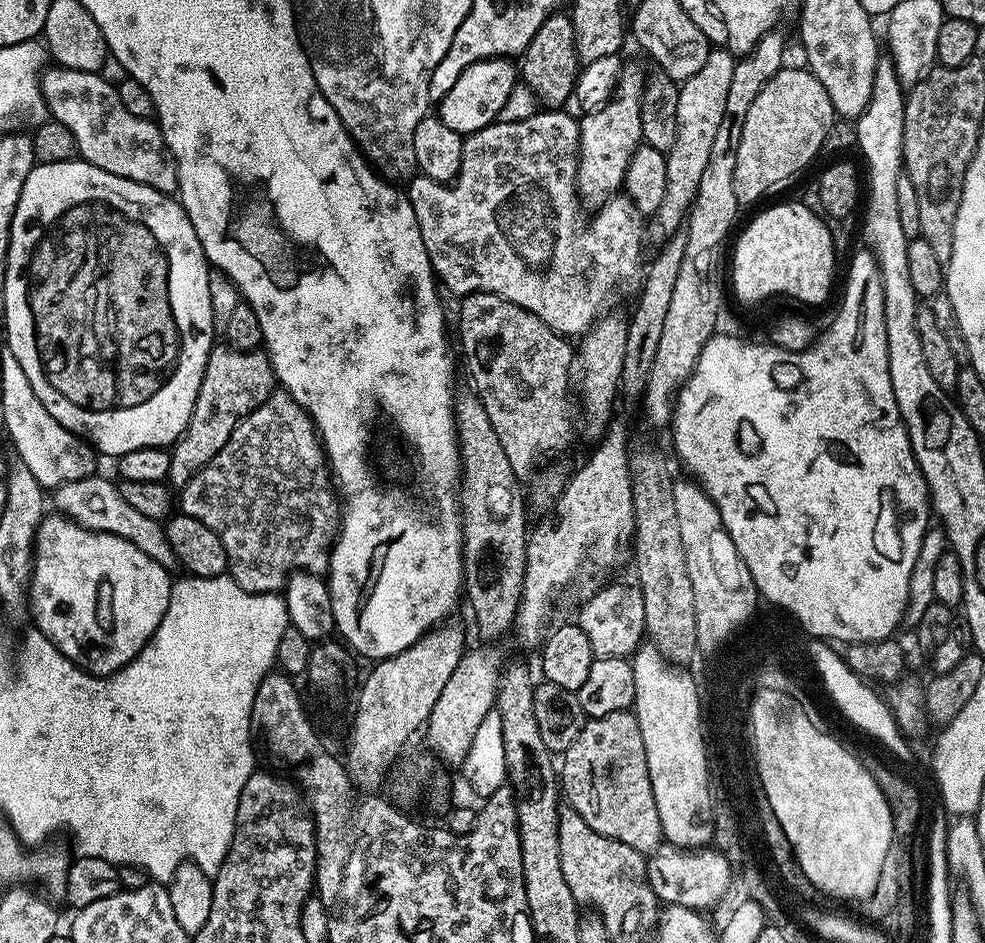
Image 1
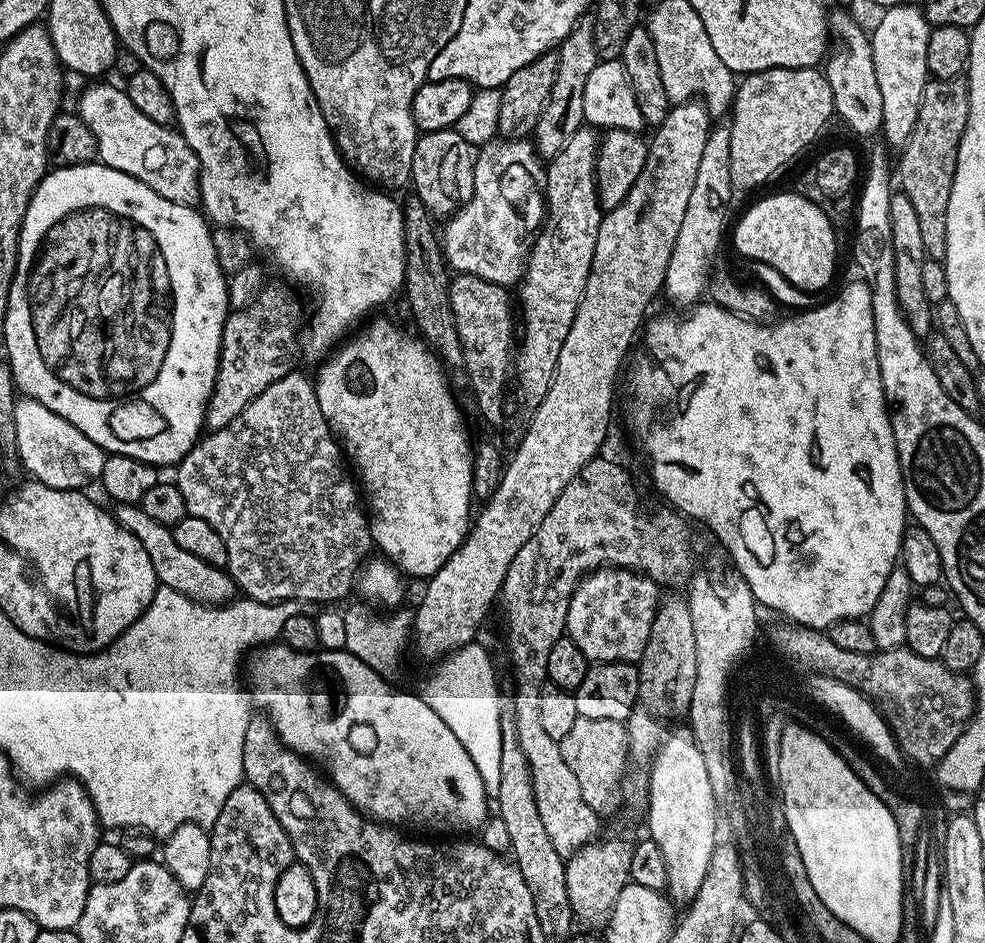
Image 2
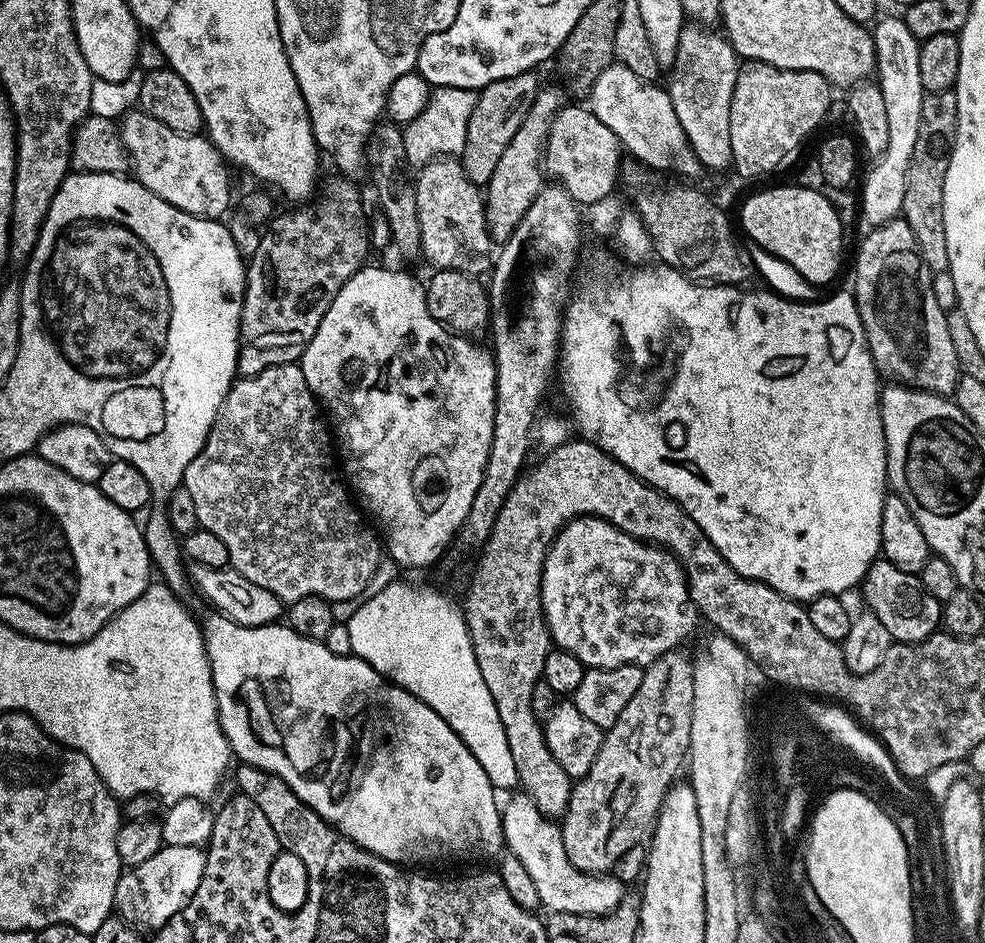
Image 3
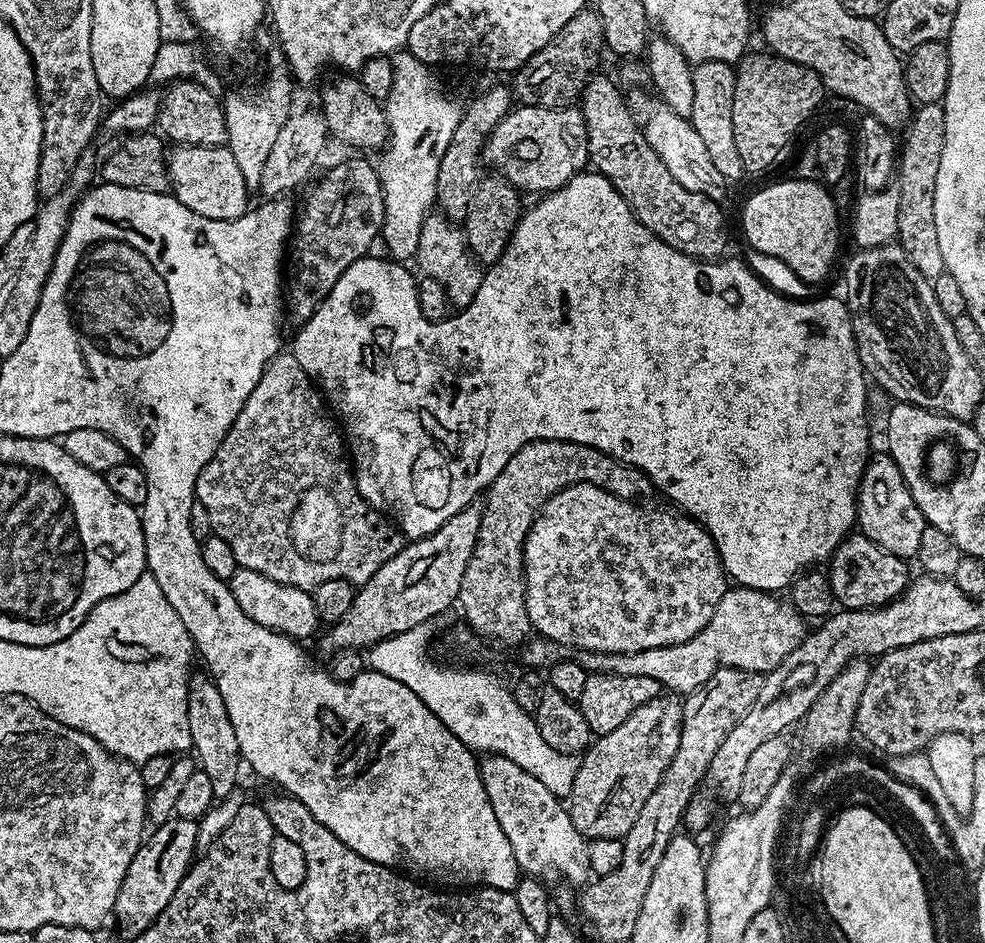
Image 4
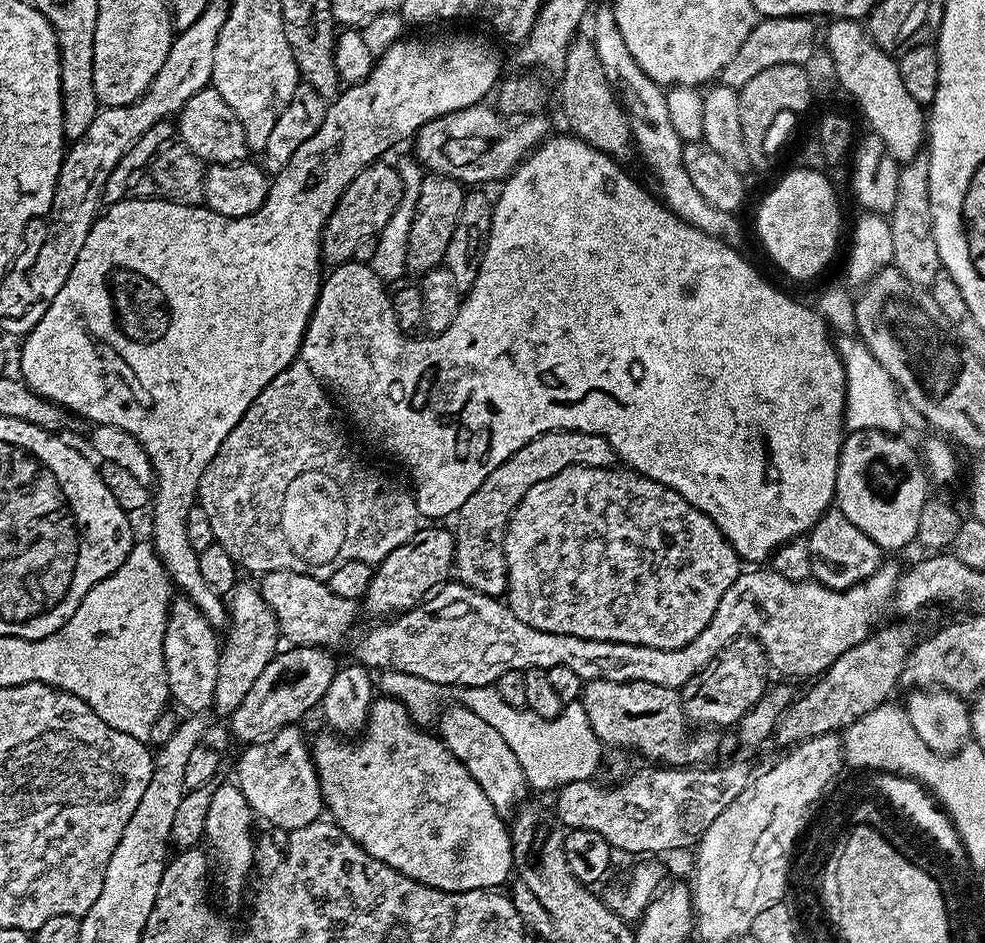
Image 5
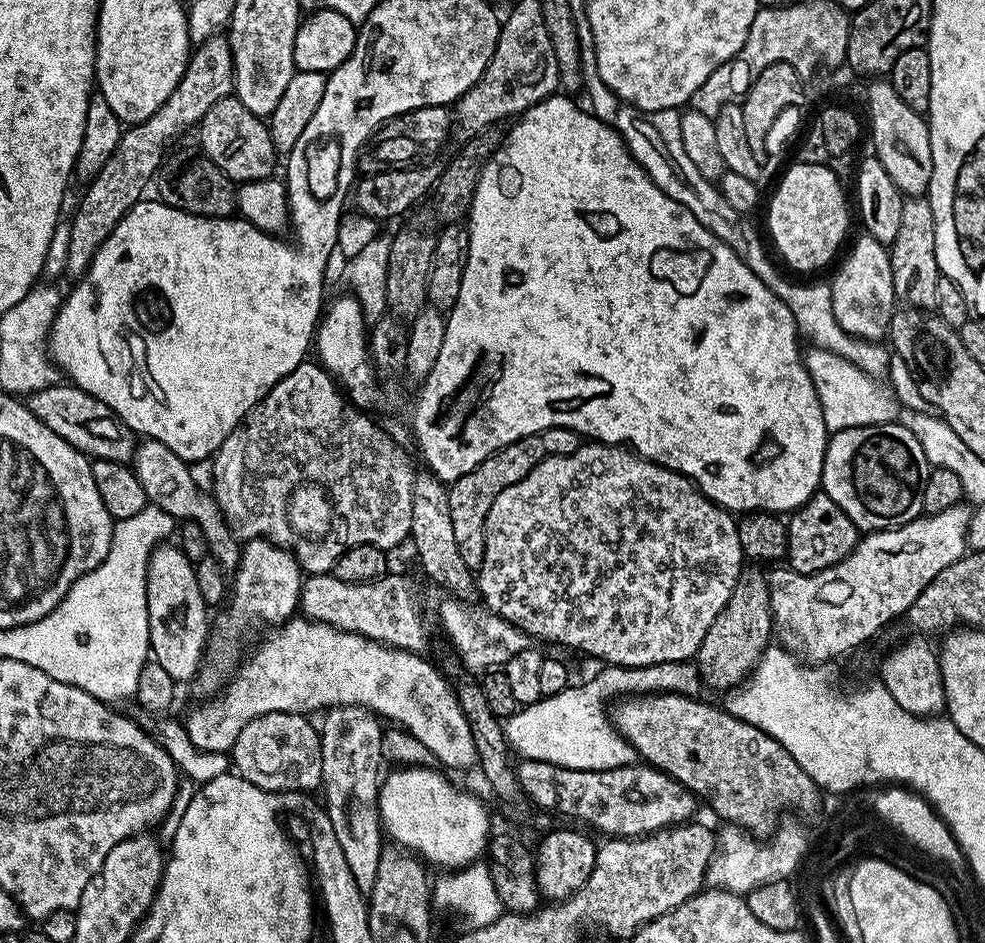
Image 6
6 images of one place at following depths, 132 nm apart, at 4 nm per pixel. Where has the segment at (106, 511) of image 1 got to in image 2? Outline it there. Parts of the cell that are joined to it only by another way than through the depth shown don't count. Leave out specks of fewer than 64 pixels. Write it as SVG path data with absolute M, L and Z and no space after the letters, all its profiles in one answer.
M116 504L114 515L127 532L142 542L142 550L150 558L150 566L163 587L178 590L178 594L209 606L219 606L237 599L236 583L225 569L210 566L210 562L202 562L202 558L194 558L194 554L186 554L186 550L174 542L172 529L154 522L154 518L150 518L139 504Z

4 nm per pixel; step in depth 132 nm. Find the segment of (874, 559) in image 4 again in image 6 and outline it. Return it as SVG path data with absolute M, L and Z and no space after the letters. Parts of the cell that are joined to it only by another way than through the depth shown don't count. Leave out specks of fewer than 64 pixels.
M823 490L815 492L802 507L787 517L788 555L787 567L809 576L826 570L846 559L856 549L858 529L854 522Z

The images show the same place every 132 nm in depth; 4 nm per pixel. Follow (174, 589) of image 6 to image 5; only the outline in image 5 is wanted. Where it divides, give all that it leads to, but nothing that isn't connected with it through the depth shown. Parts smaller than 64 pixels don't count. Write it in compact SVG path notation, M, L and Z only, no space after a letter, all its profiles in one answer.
M176 598L169 603L168 621L164 631L164 665L168 694L173 701L177 700L185 708L185 713L204 714L212 708L221 647L217 631L210 622L206 622L202 610L198 610L194 602L186 598Z

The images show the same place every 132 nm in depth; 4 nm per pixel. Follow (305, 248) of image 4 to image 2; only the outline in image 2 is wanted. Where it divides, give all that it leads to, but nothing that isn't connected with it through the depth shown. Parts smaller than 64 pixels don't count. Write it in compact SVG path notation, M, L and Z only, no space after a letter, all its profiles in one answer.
M269 283L257 294L251 307L229 311L222 330L220 369L216 371L216 385L204 415L204 423L209 429L225 428L234 422L266 386L274 386L278 378L293 371L291 356L298 352L302 316L300 320L299 302L287 292L287 287L284 288Z

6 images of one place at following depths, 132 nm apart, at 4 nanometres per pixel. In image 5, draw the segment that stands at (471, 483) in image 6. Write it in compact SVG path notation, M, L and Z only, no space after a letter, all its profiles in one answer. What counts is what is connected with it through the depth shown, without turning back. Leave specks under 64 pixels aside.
M565 428L558 432L543 432L538 438L526 442L466 502L462 502L459 512L455 513L456 558L454 576L459 583L468 588L478 590L487 596L503 597L508 591L508 571L506 570L506 554L504 539L506 526L522 498L526 498L526 490L530 486L538 486L538 482L546 482L546 478L554 478L554 474L562 474L570 466L594 466L610 468L617 463L616 451L610 442L600 434L571 432Z

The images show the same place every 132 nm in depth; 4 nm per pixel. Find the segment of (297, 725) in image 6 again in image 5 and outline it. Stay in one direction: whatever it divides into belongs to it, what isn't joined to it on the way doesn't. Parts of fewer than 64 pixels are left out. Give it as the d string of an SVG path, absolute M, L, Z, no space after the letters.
M297 725L280 728L271 736L247 745L236 764L236 785L249 808L271 827L291 832L318 820L324 812L320 779L308 742Z

